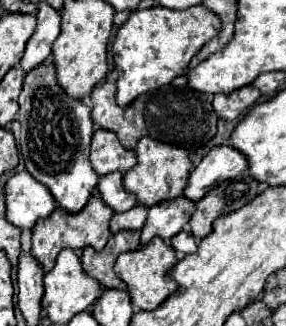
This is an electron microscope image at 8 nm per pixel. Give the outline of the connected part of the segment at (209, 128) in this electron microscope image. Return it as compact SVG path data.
M115 82L97 84L91 92L91 118L99 128L117 134L119 142L127 150L135 150L141 136L151 136L159 142L175 144L181 148L197 148L209 142L217 132L217 114L207 98L193 88L179 88L175 84L159 88L159 92L147 92L135 98L129 106L119 106L115 102Z

